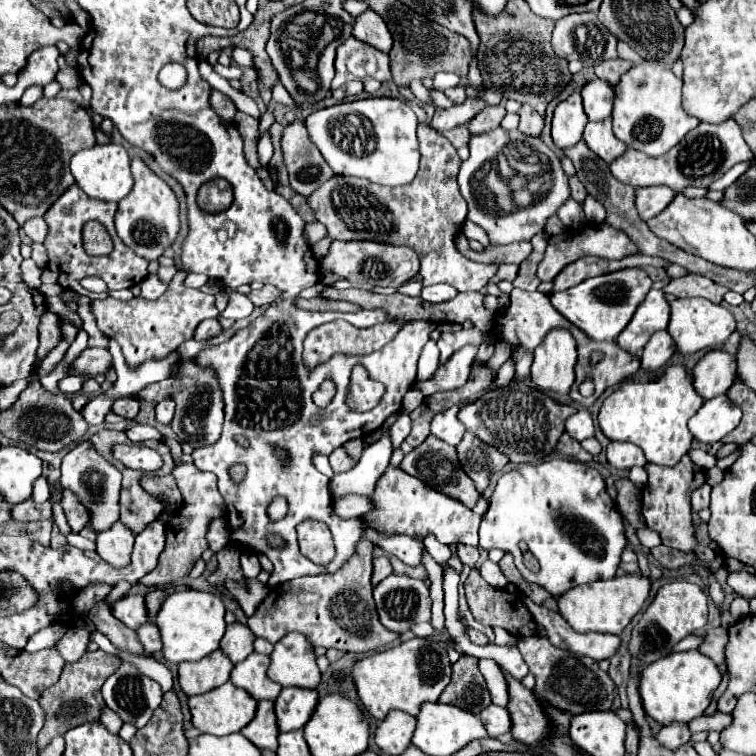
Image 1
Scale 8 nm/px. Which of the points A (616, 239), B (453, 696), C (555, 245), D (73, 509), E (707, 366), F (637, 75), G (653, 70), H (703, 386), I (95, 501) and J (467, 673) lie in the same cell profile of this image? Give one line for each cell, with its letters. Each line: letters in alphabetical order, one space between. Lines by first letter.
A C
B J
D
E H
F G
I

